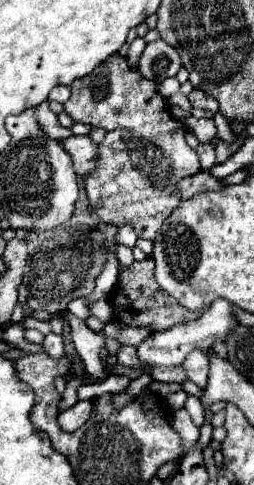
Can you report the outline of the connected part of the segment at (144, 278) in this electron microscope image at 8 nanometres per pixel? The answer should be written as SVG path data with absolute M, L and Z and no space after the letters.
M147 256L141 262L133 262L129 268L119 272L119 280L113 286L113 290L109 292L109 302L113 306L113 320L121 322L123 326L129 328L169 328L173 324L181 324L181 322L191 322L197 320L203 312L191 312L187 308L183 308L177 300L173 300L169 294L165 294L165 290L161 290L153 278L153 258Z

